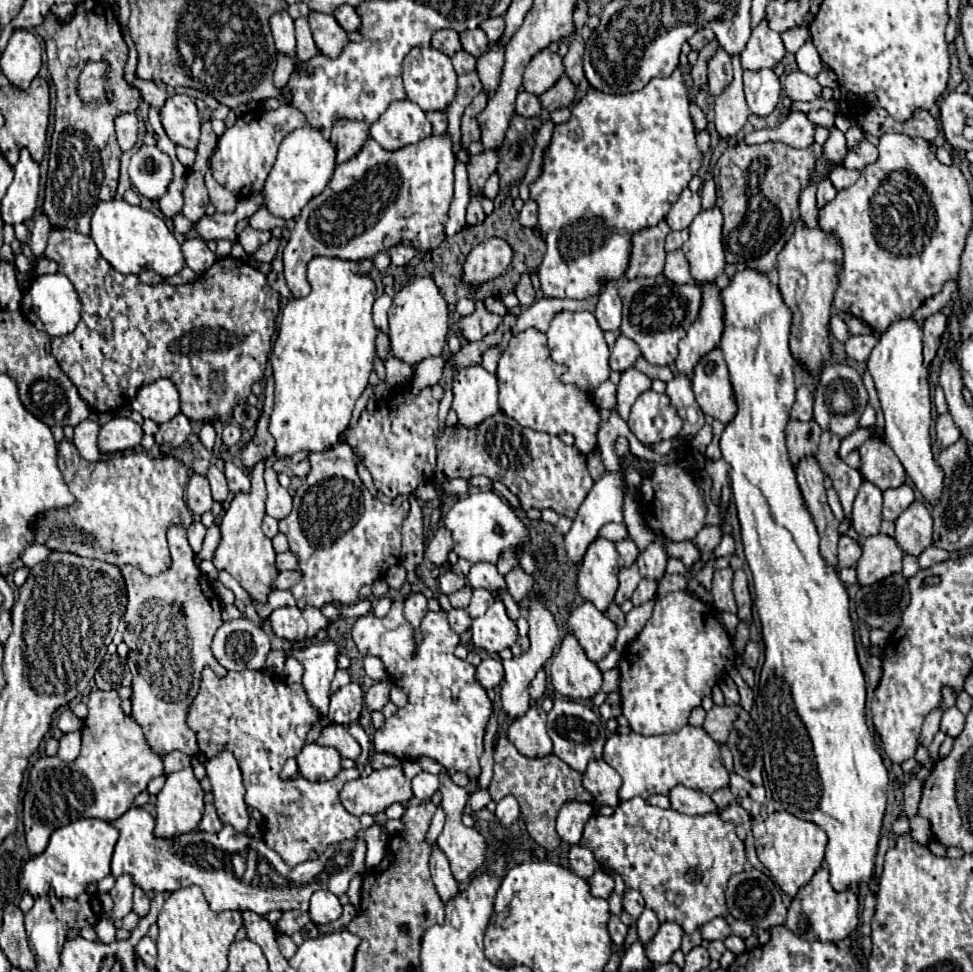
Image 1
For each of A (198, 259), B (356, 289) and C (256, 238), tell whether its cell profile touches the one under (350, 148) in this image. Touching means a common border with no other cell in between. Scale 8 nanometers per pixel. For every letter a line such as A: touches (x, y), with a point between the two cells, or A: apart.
A: apart
B: apart
C: apart

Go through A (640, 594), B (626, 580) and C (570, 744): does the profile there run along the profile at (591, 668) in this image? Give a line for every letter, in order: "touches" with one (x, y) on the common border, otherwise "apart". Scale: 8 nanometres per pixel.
A: apart
B: apart
C: touches (574, 700)

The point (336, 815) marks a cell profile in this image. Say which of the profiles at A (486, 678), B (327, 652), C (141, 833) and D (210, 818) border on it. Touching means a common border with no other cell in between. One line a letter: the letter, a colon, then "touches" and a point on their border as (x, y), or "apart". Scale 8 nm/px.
A: apart
B: touches (308, 700)
C: touches (281, 857)
D: apart

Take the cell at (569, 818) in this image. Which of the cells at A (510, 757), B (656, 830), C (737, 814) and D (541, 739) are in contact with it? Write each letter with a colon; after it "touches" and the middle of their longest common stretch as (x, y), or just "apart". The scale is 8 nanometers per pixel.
A: touches (560, 808)
B: touches (583, 828)
C: apart
D: apart

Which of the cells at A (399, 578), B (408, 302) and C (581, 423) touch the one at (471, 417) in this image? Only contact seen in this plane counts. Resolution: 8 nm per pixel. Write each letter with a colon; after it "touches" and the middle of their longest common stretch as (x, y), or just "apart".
A: apart
B: apart
C: touches (498, 391)

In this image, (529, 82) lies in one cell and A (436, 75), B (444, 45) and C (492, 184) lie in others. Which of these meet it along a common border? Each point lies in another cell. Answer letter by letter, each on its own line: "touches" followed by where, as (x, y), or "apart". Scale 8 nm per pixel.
A: apart
B: apart
C: apart

